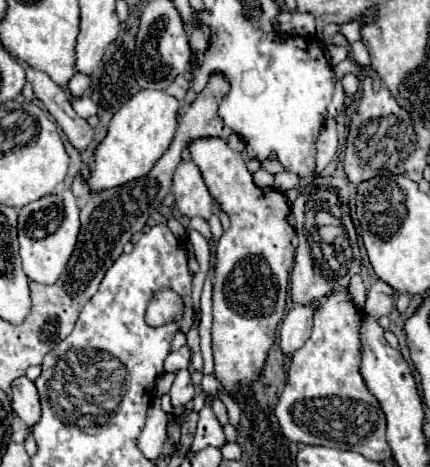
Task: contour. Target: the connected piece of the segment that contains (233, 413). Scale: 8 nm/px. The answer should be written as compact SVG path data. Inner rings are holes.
M220 389L218 396L227 407L229 423L232 424L234 427L237 427L240 421L240 407L238 407L238 405L234 403L230 395L224 390Z

